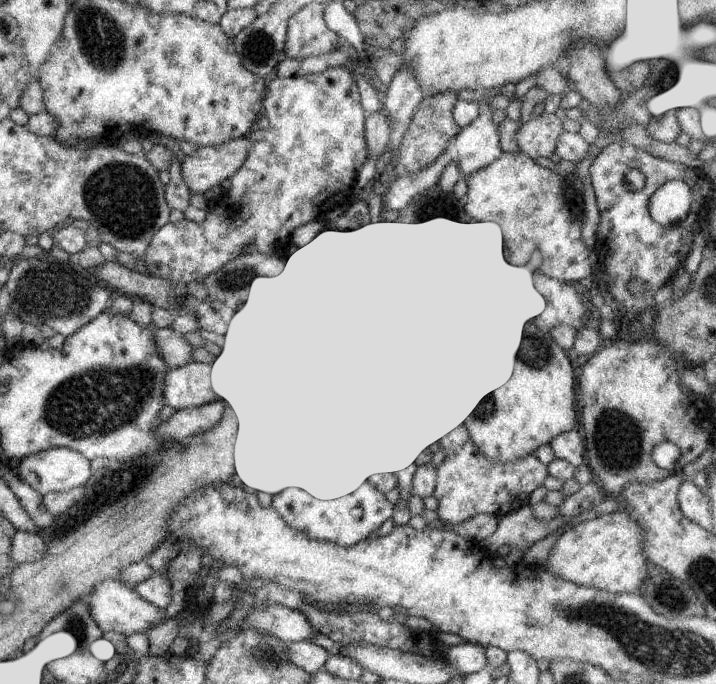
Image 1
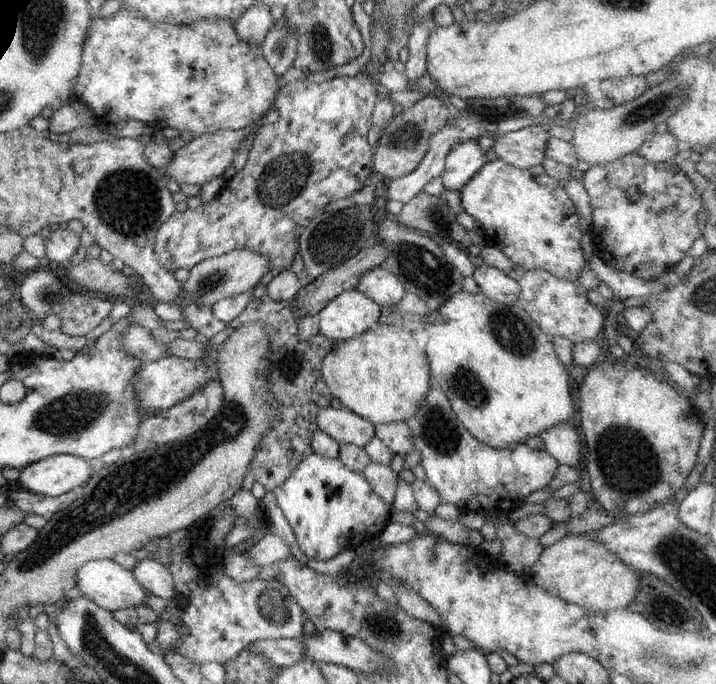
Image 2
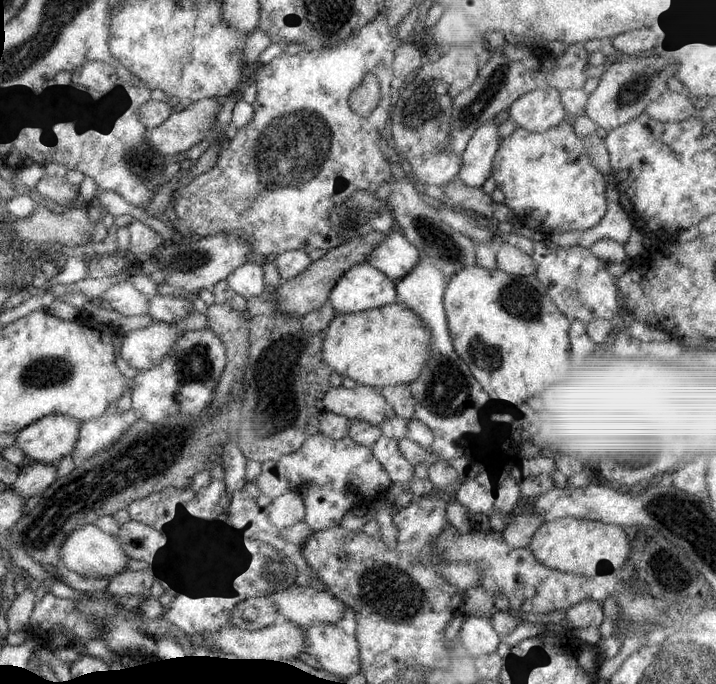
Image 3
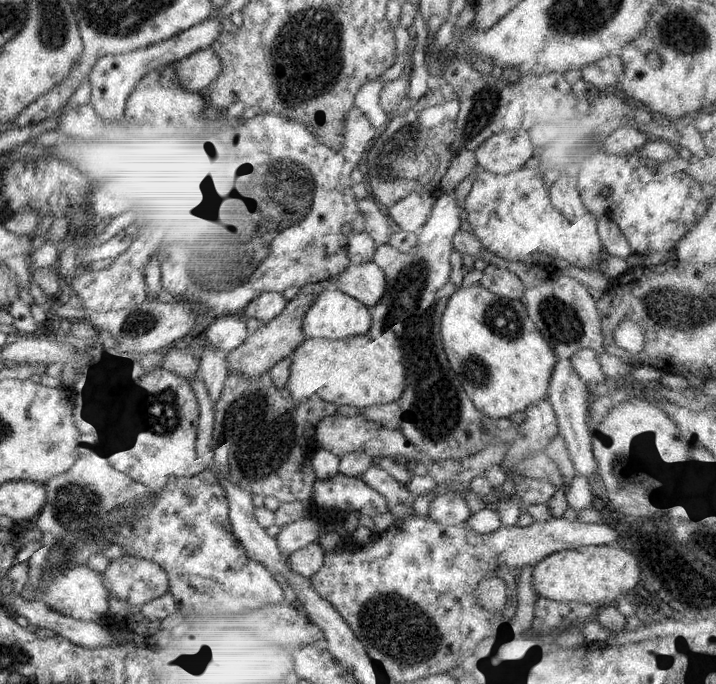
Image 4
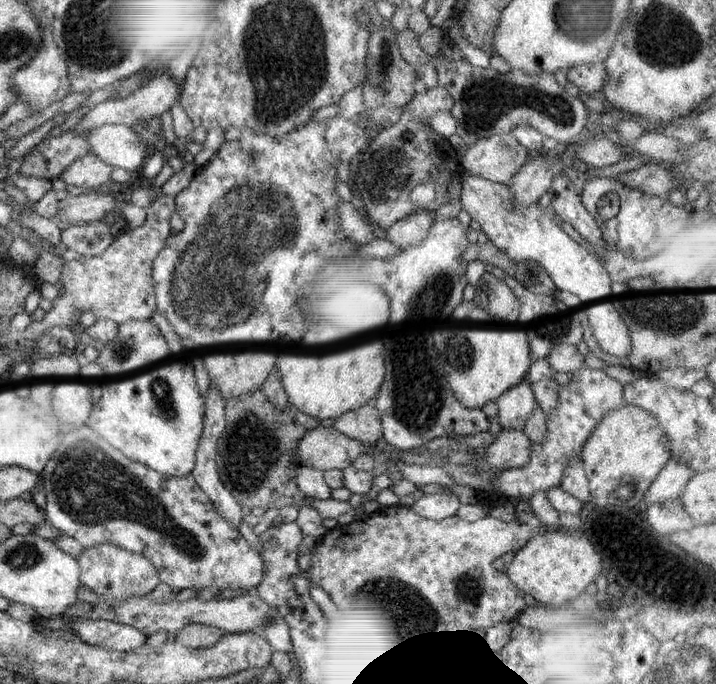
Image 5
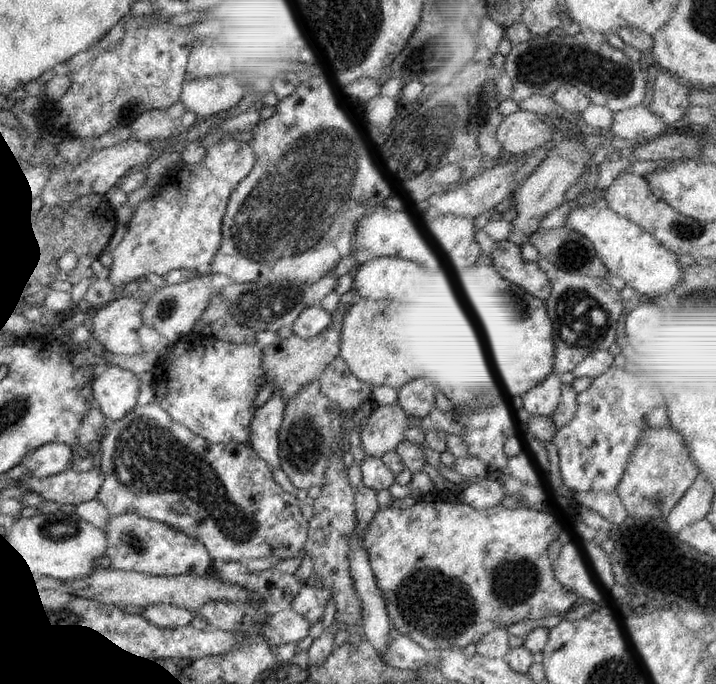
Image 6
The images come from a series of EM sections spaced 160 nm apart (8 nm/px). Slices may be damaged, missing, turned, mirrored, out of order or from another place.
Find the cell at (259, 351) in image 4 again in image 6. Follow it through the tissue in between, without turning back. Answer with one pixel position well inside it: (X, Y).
(291, 363)

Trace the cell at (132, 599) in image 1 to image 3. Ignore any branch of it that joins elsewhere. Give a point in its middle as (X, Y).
(95, 555)

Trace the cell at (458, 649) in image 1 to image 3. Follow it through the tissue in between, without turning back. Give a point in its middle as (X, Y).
(477, 634)

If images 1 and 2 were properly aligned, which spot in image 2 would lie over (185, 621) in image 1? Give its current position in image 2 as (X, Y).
(192, 610)

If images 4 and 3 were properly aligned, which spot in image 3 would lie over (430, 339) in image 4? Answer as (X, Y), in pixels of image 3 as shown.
(434, 316)

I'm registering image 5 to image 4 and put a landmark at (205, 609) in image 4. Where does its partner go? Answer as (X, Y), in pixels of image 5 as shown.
(193, 604)

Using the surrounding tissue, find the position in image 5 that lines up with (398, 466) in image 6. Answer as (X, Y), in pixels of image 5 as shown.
(340, 488)

